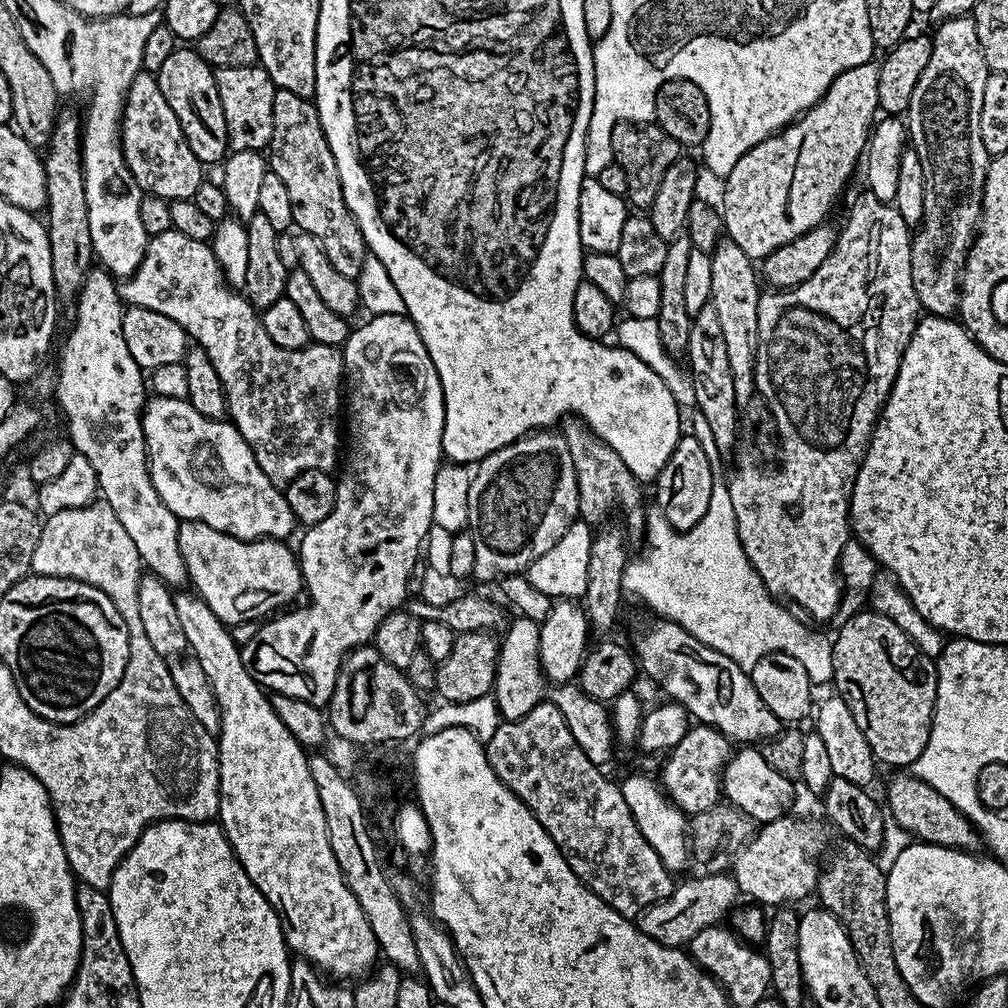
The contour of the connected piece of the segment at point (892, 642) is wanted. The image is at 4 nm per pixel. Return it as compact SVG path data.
M865 610L841 626L836 640L834 636L830 648L831 664L832 676L836 679L835 691L850 706L850 714L854 714L854 722L858 722L858 730L862 730L873 756L881 765L893 764L896 770L911 766L918 754L926 750L930 738L932 715L936 709L936 660L922 654L922 650L918 650L918 646L890 622L890 618Z

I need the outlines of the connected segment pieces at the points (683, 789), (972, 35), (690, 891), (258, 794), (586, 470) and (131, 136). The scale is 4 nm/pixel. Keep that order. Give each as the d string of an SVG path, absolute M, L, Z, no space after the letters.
M702 723L689 727L682 742L678 742L678 746L667 753L665 760L668 761L660 772L661 777L659 776L663 791L685 814L710 810L711 807L721 803L721 773L733 755L733 741L723 736L718 729L709 728L707 724Z
M971 15L944 20L937 23L934 30L936 32L931 33L930 62L926 62L926 70L922 70L918 86L914 86L914 98L910 98L906 113L906 132L910 137L911 147L922 162L926 178L924 218L912 238L912 273L921 309L934 316L951 317L960 307L960 274L978 231L984 183L988 173L990 157L986 146L982 146L978 122L982 114L982 93L986 90L989 70L986 58L982 58L982 46L978 46L978 30L974 30Z
M711 872L704 877L692 876L681 885L679 883L666 899L645 908L638 918L638 927L666 948L683 947L702 929L713 927L722 916L727 917L739 903L738 898L739 888L729 873Z
M188 590L175 593L178 618L182 621L182 634L186 634L191 655L200 663L202 670L206 670L206 678L210 678L210 686L214 686L214 694L220 707L218 823L224 829L224 835L228 837L237 858L240 859L240 865L246 870L254 886L258 886L272 909L280 915L284 925L284 943L289 949L295 955L297 952L300 955L297 957L303 958L325 977L335 978L340 982L352 979L355 981L377 963L376 939L374 930L370 930L366 914L362 914L362 906L358 906L358 898L354 896L354 890L350 890L338 866L338 858L330 846L326 814L322 810L318 786L308 765L309 753L303 744L292 737L290 730L286 730L278 714L274 714L271 699L266 695L265 689L246 670L240 657L241 645L238 640L236 644L235 638L228 633L231 632L229 625L220 621L214 610L210 610L208 603L201 600L199 595L184 591Z
M569 414L562 421L562 434L566 438L566 446L570 446L570 458L574 458L574 474L578 478L578 498L580 499L579 519L589 526L596 526L599 520L607 518L608 514L617 508L624 515L624 520L628 523L627 531L643 533L646 528L646 511L644 512L644 492L641 481L637 480L635 472L631 472L614 454L614 450L598 434L590 430L586 421L580 419L575 414Z
M141 71L132 79L120 122L120 144L124 147L126 166L145 193L160 196L163 200L193 199L202 183L202 165L194 158L194 150L184 140L182 126L170 110L170 102L162 98L155 75Z

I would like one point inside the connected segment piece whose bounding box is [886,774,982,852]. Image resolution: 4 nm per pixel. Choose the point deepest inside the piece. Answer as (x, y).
(915, 806)

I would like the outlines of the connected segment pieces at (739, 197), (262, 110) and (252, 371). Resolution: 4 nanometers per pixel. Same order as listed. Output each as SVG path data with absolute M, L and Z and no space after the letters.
M869 62L838 74L824 97L799 119L738 158L723 181L722 215L727 239L760 258L829 219L832 203L865 155L880 107L879 69L879 63Z
M247 64L215 69L218 95L222 97L222 111L226 114L226 134L232 152L267 149L274 134L274 94L276 83L266 69Z
M170 231L166 234L158 234L151 237L148 241L148 249L142 258L142 262L138 266L138 270L133 276L127 277L119 285L120 298L125 305L135 306L137 308L145 308L146 310L158 310L158 314L166 314L166 318L174 318L174 322L178 322L178 326L182 326L182 330L187 332L189 337L200 347L206 350L206 354L210 358L210 362L214 362L214 370L218 370L218 378L224 387L224 397L228 403L228 416L231 423L242 434L242 438L250 446L250 450L254 454L254 458L258 462L258 466L262 466L262 470L266 474L266 478L270 478L272 483L280 486L285 482L294 479L299 472L306 470L322 470L323 472L332 472L336 464L336 451L342 448L342 424L336 419L342 416L342 388L339 384L345 379L344 370L344 354L343 351L335 344L318 344L309 342L304 348L298 350L286 350L282 346L278 346L274 342L270 342L270 334L266 334L266 330L262 326L257 309L248 303L243 295L237 294L231 287L226 286L224 276L220 273L218 262L214 258L211 247L205 241L195 240L194 238L186 238L186 234L178 234Z

